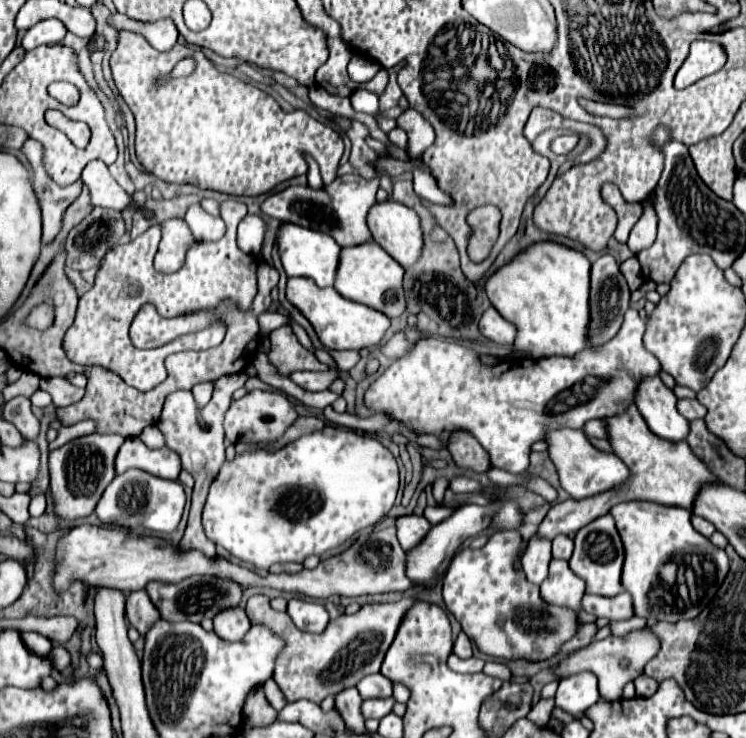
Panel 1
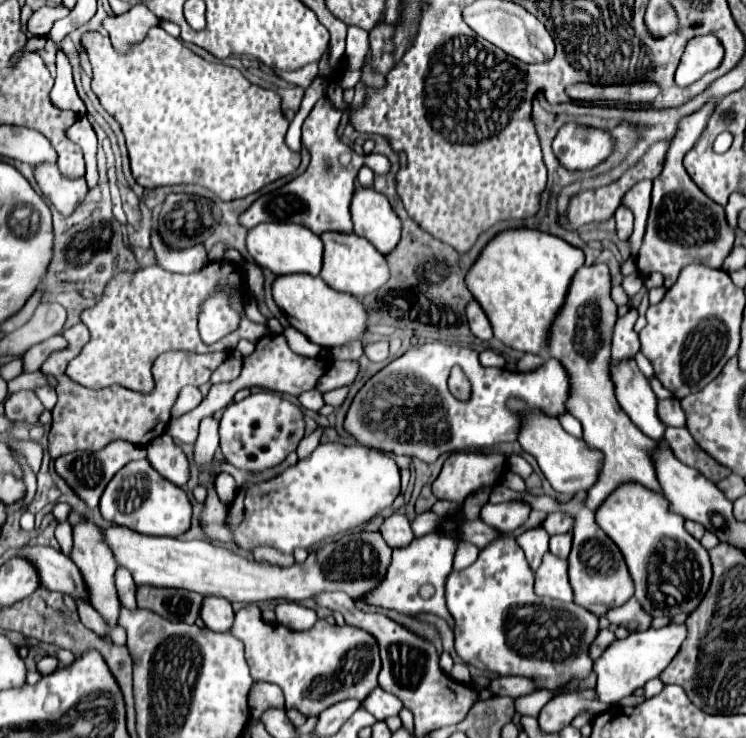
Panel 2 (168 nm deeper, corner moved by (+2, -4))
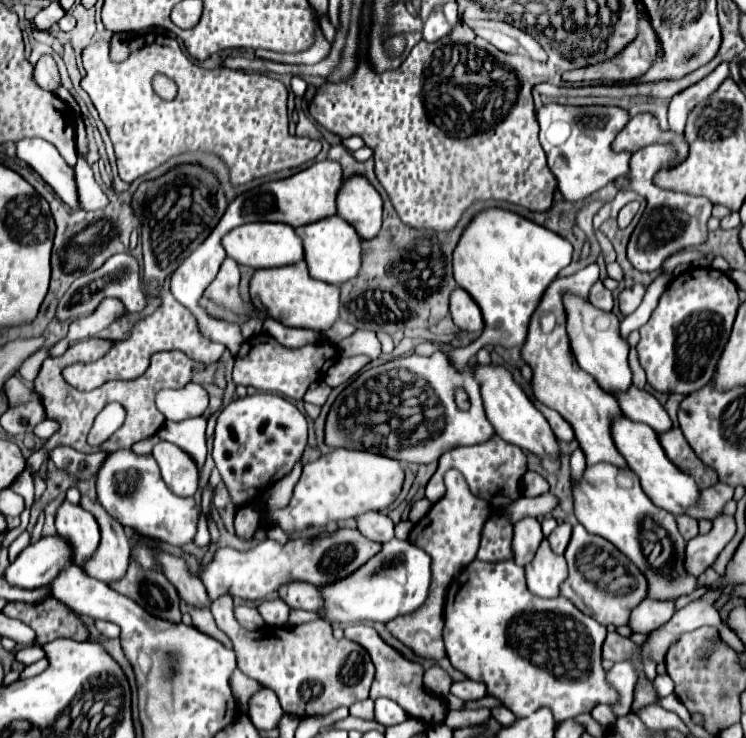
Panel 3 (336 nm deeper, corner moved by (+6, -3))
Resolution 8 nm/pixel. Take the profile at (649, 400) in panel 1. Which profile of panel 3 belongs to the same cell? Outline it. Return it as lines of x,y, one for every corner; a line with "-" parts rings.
564,292
562,294
564,310
566,310
566,330
572,354
582,370
586,370
590,376
600,382
600,386
614,394
620,390
628,390
632,384
632,370
628,366
628,344
620,336
620,322
612,312
602,312
594,308
588,300
578,298
576,294

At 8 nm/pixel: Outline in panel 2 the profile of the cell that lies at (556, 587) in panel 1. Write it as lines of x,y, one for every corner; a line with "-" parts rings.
552,553
544,555
544,561
536,571
534,591
540,597
552,597
570,603
574,599
574,593
568,581
568,563

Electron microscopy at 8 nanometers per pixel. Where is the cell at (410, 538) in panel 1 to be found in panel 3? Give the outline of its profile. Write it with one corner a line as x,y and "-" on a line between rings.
364,512
356,516
356,528
374,542
388,542
394,538
394,522
382,512

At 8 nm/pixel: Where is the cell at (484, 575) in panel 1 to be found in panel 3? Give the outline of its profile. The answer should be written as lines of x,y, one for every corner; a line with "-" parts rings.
474,560
468,568
452,580
446,606
444,606
444,644
452,666
466,674
466,678
482,682
488,696
494,696
516,714
516,718
530,716
538,708
550,708
556,722
576,718
592,712
598,704
612,706
618,692
608,684
606,670
602,668
602,644
606,628
594,618
582,614
568,598
538,598
534,596
524,578
524,568
514,560
480,562

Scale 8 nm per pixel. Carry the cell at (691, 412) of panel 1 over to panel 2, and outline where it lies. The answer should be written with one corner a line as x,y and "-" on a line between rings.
678,399
660,401
660,419
664,419
668,427
686,427
686,415

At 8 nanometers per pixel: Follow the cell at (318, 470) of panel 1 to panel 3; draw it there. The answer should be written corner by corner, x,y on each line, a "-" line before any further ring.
344,448
332,450
330,454
320,456
316,462
306,464
294,488
290,504
274,514
264,512
262,520
266,520
268,524
280,524
282,530
290,534
300,532
312,524
356,518
368,510
388,508
400,494
402,484
404,484
404,470
392,458

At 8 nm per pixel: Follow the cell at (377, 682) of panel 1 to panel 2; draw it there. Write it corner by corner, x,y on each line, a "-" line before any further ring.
382,687
372,689
372,693
362,701
362,707
366,711
370,711
372,715
376,715
378,721
384,721
386,717
398,715
398,711
402,709
402,703
396,695
384,691

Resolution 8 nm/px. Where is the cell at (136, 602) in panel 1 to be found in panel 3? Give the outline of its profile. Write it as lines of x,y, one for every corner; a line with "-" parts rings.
88,496
80,498
80,506
84,510
88,510
98,526
100,526
100,544
96,548
96,552
92,554
92,558
88,558
84,562
84,566
80,566
90,578
102,580
106,584
120,580
128,568
128,560
130,560
130,538
126,536
124,526
120,526
120,522
116,522
102,506
98,500
90,500

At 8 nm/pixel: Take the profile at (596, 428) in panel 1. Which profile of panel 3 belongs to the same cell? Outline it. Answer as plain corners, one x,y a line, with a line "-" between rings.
530,394
530,398
532,398
532,402
536,404
536,408
542,410
542,414
544,414
544,418
548,420
548,424
550,424
552,432
556,434
556,438
558,438
558,440
564,440
564,442
572,442
572,440
574,440
574,430
572,430
572,426
570,426
558,412
554,412
554,410
550,410
550,408
544,408
544,404
538,404
532,394

